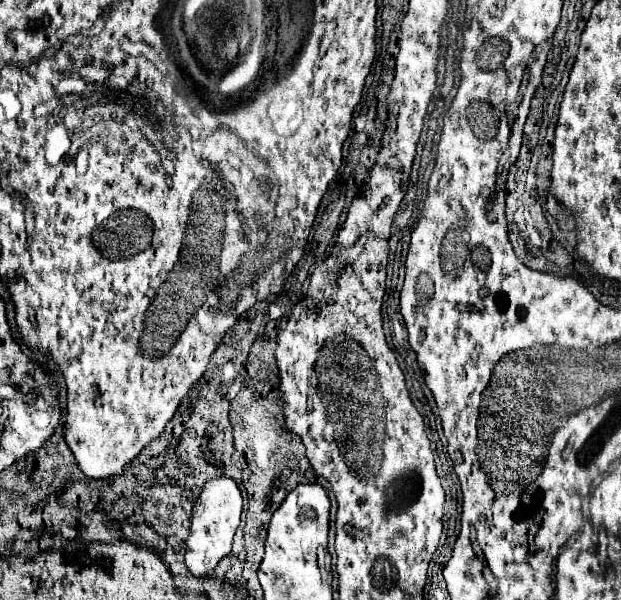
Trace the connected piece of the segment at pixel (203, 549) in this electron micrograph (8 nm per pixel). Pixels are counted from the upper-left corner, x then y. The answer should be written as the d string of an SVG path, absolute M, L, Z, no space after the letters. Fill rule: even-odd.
M221 476L205 482L193 508L193 518L187 536L187 550L185 550L185 566L195 578L203 578L209 572L213 572L219 560L223 560L231 552L231 542L241 522L241 510L243 510L243 498L233 478Z

